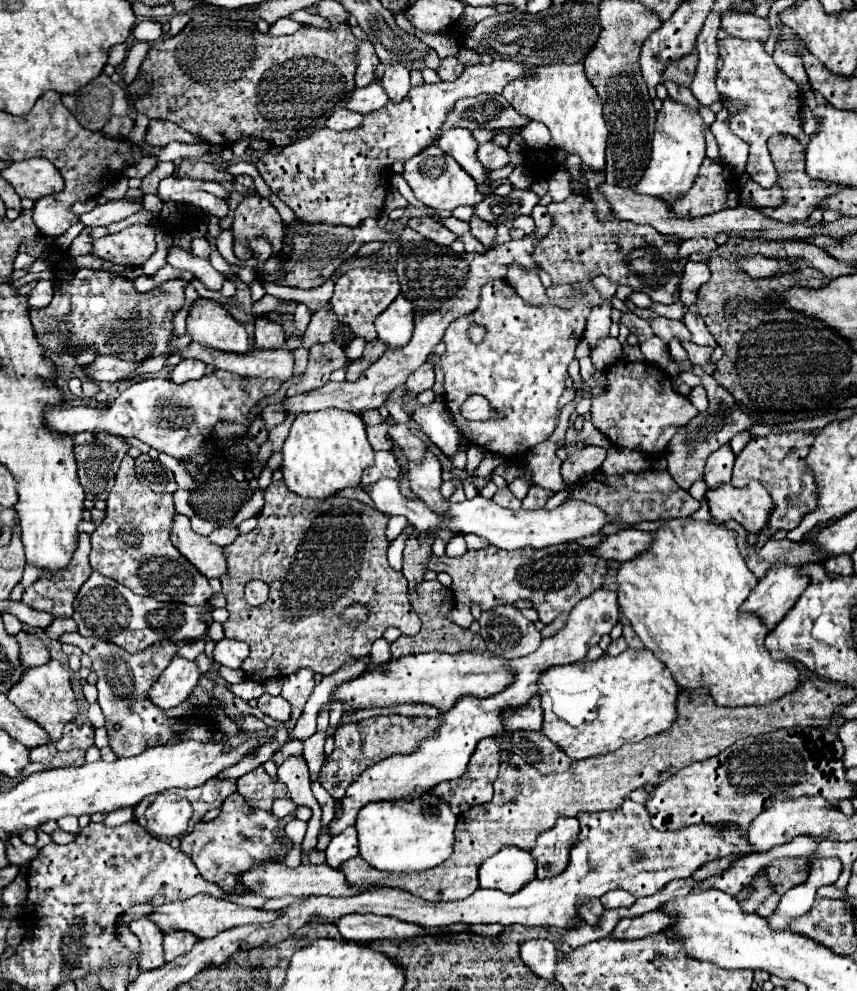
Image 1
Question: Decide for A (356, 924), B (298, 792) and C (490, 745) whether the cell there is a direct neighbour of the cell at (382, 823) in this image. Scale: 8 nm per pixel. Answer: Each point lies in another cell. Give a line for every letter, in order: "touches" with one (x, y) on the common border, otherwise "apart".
A: apart
B: apart
C: touches (444, 802)

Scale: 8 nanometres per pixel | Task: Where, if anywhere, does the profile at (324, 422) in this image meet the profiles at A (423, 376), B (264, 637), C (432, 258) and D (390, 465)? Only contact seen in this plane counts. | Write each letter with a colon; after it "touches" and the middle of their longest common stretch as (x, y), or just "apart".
A: apart
B: touches (305, 496)
C: touches (331, 407)
D: touches (367, 468)

